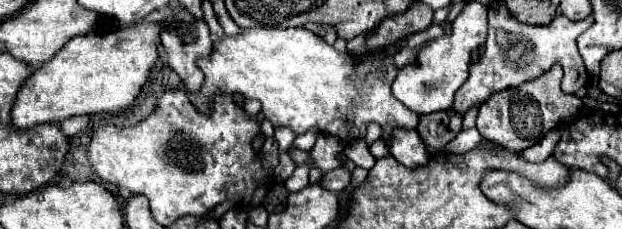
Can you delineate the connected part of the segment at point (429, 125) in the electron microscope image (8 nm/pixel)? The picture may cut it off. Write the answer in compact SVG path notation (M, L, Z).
M451 108L447 112L419 116L417 132L425 142L425 146L431 152L437 152L437 150L443 150L445 144L457 136L457 132L461 130L461 122L463 122L463 116Z

